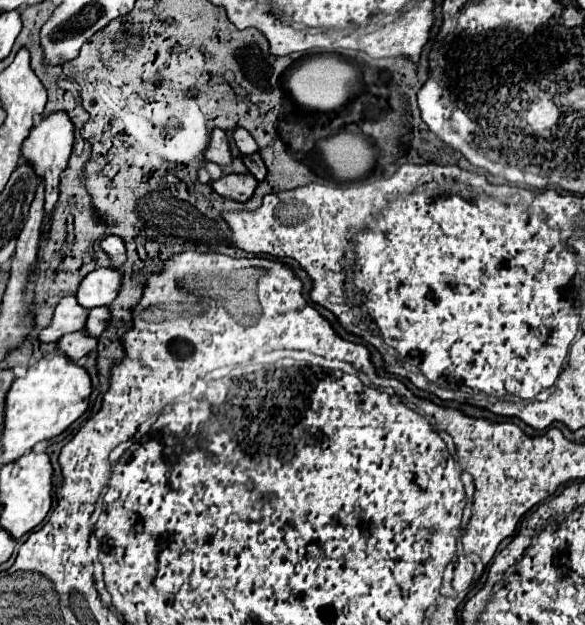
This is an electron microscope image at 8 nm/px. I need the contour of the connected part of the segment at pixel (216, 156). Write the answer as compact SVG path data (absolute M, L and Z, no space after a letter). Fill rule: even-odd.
M214 128L210 134L210 142L204 150L204 160L206 162L216 162L218 166L228 166L230 164L230 150L228 150L228 138L226 132L220 128Z

